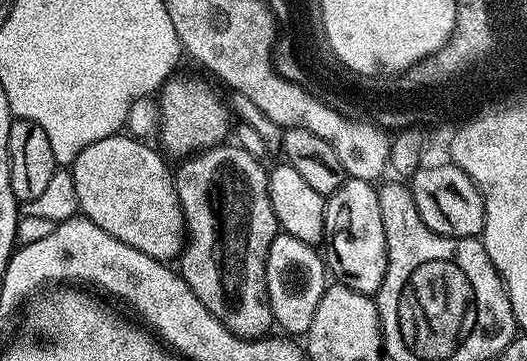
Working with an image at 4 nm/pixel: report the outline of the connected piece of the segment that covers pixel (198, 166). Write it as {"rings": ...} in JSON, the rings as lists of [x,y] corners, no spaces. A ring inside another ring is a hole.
{"rings":[[[235,143],[213,145],[210,149],[185,156],[181,161],[184,162],[180,166],[175,166],[174,180],[180,210],[184,213],[186,244],[178,258],[178,272],[190,291],[194,291],[198,299],[202,299],[202,307],[214,314],[230,332],[239,337],[263,337],[271,330],[268,328],[273,328],[274,325],[266,287],[266,259],[270,243],[274,243],[278,232],[274,207],[268,198],[268,174],[265,166],[260,166],[261,162],[257,157]],[[220,197],[236,197],[232,201],[233,206],[228,205],[224,209],[228,217],[216,217],[224,205]],[[240,197],[252,197],[252,217],[232,217],[236,209],[244,205]]]}

